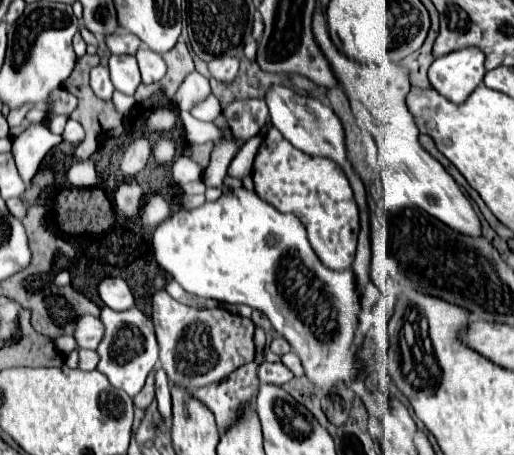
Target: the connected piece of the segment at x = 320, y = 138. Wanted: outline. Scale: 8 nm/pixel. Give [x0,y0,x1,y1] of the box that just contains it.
[266,86,370,244]

